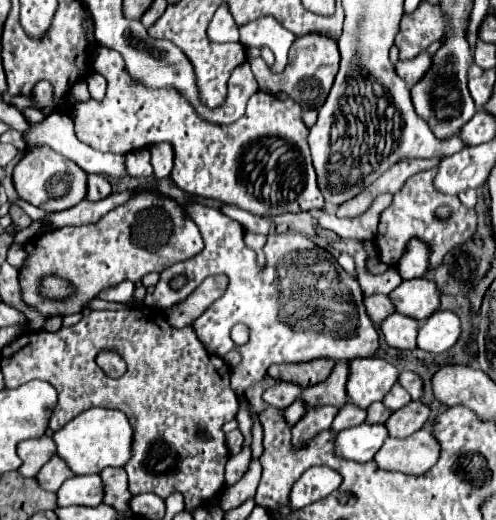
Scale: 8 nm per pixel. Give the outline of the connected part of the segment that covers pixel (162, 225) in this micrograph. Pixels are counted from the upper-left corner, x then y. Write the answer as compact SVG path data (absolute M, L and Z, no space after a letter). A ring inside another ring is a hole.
M140 190L132 194L126 204L110 210L94 224L64 226L36 234L24 244L24 248L28 258L24 260L18 276L22 300L26 306L34 308L46 318L84 312L102 290L124 280L138 282L142 276L150 272L162 272L170 264L188 260L202 250L198 228L194 220L186 216L186 210L176 200L152 190ZM46 274L58 274L70 280L78 294L62 302L40 298L38 280Z

